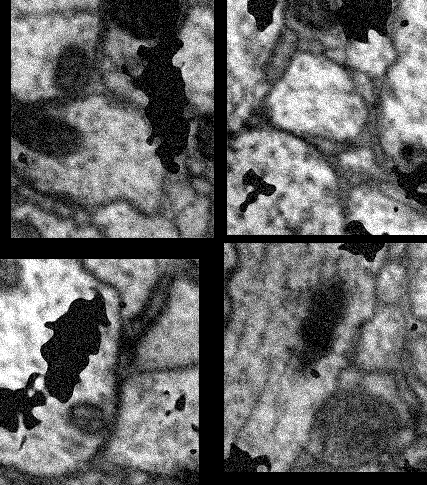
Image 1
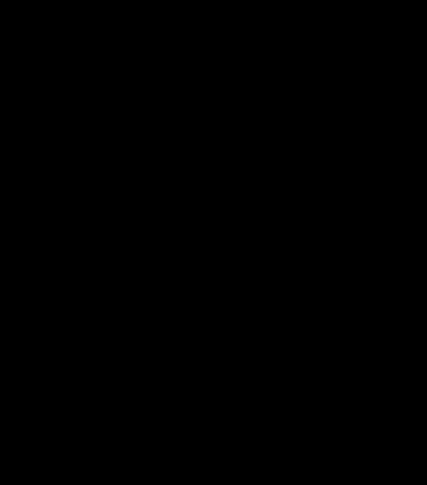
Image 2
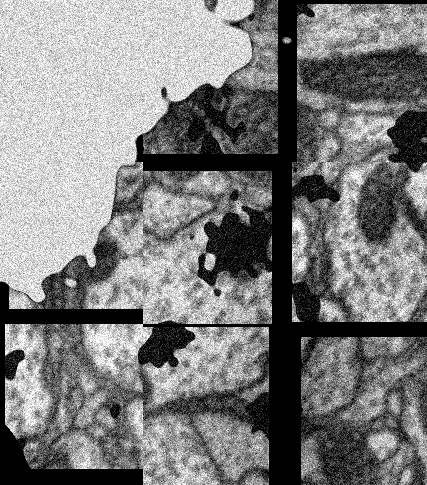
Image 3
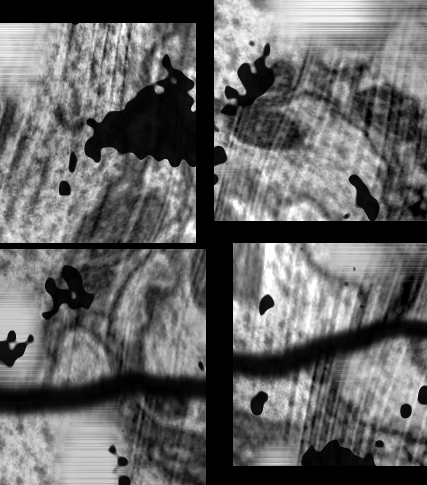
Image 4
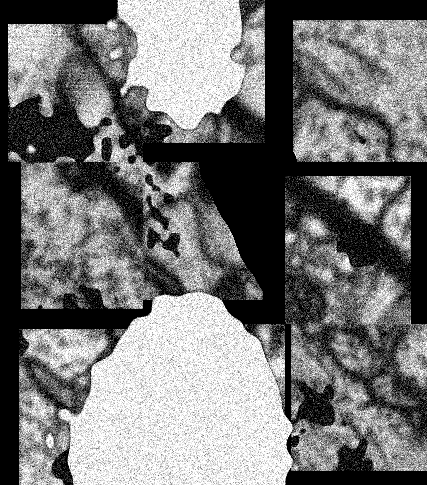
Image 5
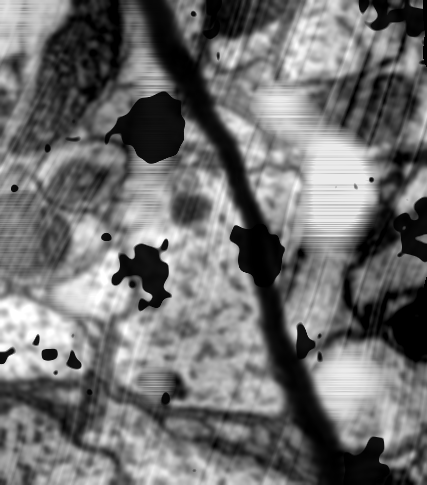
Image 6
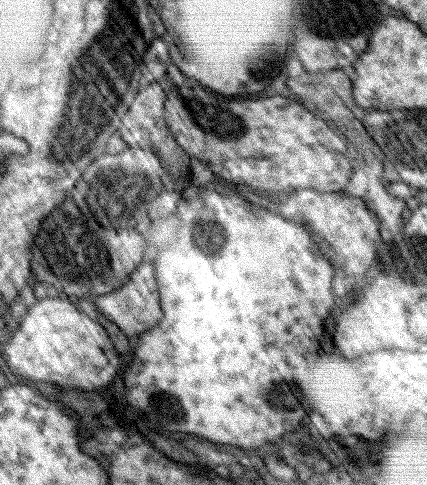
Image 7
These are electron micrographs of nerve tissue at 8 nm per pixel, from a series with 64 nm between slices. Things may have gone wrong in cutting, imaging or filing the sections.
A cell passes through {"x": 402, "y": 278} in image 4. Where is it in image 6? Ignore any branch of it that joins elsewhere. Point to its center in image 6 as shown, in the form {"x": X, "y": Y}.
{"x": 279, "y": 198}

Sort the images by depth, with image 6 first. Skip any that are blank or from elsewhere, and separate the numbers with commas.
6, 7, 3, 1, 5, 4

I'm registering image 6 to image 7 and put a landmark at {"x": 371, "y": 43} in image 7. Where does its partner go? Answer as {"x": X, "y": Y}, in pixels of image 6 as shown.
{"x": 294, "y": 24}

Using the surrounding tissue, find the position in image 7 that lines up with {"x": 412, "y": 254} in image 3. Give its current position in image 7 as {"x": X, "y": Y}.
{"x": 285, "y": 115}

